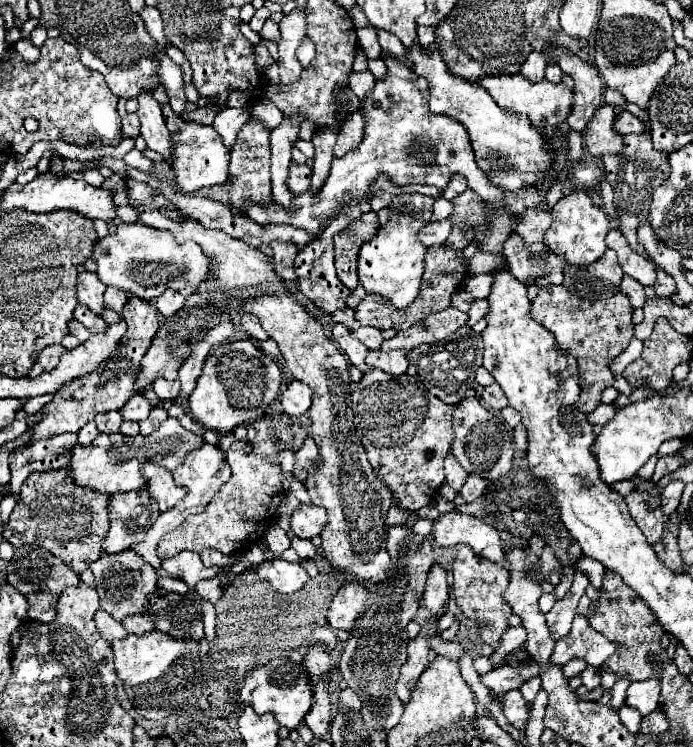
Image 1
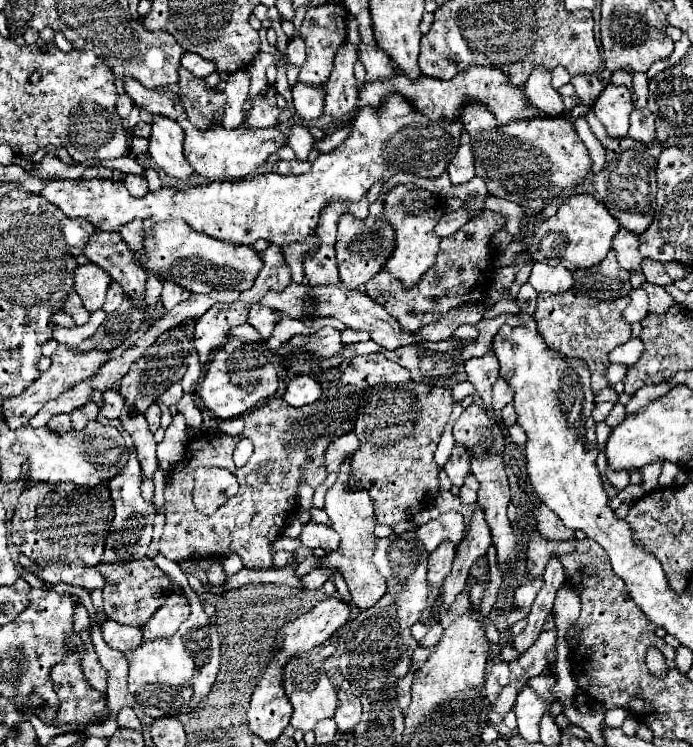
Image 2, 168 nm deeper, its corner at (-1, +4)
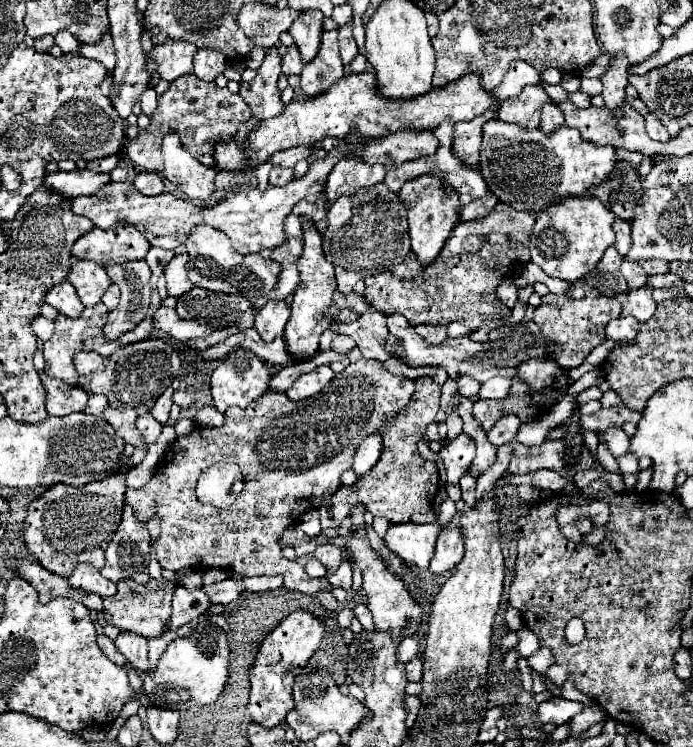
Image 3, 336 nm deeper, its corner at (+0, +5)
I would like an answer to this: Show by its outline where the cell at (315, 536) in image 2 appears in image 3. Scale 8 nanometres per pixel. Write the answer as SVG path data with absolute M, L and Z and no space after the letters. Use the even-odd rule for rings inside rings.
M323 544L315 550L315 558L327 568L327 570L337 570L337 566L343 562L343 552L341 548L333 546L333 544Z

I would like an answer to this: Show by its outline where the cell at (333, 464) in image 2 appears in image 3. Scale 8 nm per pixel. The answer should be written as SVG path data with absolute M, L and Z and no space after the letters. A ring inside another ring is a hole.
M367 436L367 440L361 442L361 448L357 448L355 452L355 464L353 470L363 476L365 472L369 472L369 468L373 468L377 464L381 456L381 436Z

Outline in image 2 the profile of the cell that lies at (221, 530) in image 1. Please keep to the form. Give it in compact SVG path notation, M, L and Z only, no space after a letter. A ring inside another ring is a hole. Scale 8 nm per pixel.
M370 353L370 355L354 357L350 361L350 367L338 379L334 379L330 385L326 385L322 397L318 401L310 403L308 407L296 409L296 407L290 407L284 399L272 399L266 405L252 409L244 417L244 421L246 421L244 437L252 439L254 455L250 457L250 461L244 467L236 467L233 460L234 447L240 441L240 437L230 437L230 435L224 435L224 433L218 433L218 435L202 433L192 445L188 443L184 459L176 465L176 469L172 471L172 479L166 485L166 491L164 491L166 523L164 523L164 533L162 533L162 539L160 539L160 545L158 545L160 553L164 557L172 559L172 561L182 561L182 559L190 559L190 557L200 559L200 557L208 557L208 555L224 557L228 553L236 553L236 555L242 557L244 567L248 567L248 569L268 569L272 565L272 555L274 555L274 551L270 549L270 541L274 541L278 535L282 535L286 521L288 521L288 515L296 509L296 487L298 487L300 475L306 473L306 481L312 487L318 487L326 479L324 449L328 447L328 443L334 437L340 437L340 435L352 431L354 413L356 413L360 393L364 393L364 389L368 389L368 387L376 387L378 383L404 383L408 379L410 379L410 371L406 367L400 367L398 363L386 359L384 353ZM190 459L217 459L217 467L228 469L234 475L238 475L240 493L234 495L228 503L224 503L214 515L196 513L194 505L188 503L190 499L192 502L193 472L196 468L203 467L200 464L187 464Z

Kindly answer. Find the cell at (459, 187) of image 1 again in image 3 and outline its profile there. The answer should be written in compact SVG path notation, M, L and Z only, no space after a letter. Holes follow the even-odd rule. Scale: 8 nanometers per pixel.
M497 100L493 108L485 110L483 114L475 116L473 120L455 124L453 154L459 156L465 166L475 166L479 162L479 148L481 148L481 140L483 140L483 124L495 118L499 102L501 100Z

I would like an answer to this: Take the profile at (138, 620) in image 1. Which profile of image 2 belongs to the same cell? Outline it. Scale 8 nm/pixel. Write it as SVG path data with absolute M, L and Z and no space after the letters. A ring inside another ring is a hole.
M172 593L170 597L166 597L164 605L140 627L140 631L144 639L150 639L150 641L172 637L178 625L188 619L188 615L190 615L188 599L184 595Z

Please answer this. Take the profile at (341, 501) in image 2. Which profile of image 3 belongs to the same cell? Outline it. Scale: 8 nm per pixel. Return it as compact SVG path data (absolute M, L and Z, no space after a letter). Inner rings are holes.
M355 506L355 508L351 510L353 526L357 526L359 530L357 530L357 534L349 540L347 548L353 552L353 560L355 560L355 564L357 564L357 566L361 568L361 572L363 572L363 590L365 590L367 596L369 596L369 598L367 598L367 608L371 610L371 614L373 614L373 618L375 618L375 628L381 630L381 632L391 632L391 640L393 640L393 642L399 642L401 638L413 636L413 634L419 632L419 628L421 628L421 624L423 624L425 612L423 612L423 608L419 606L419 602L413 600L413 596L407 592L403 580L399 580L397 576L389 574L387 568L385 568L385 564L383 564L383 560L381 560L381 558L375 554L375 550L369 546L367 534L365 534L365 530L363 530L363 524L365 524L365 520L363 520L363 510L365 510L365 506Z

